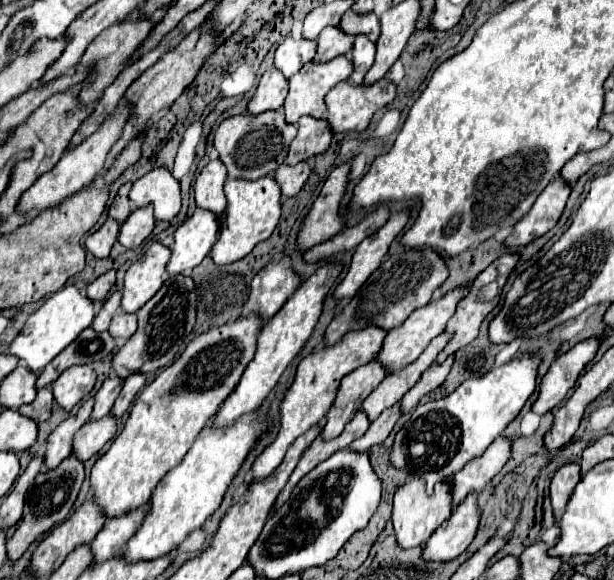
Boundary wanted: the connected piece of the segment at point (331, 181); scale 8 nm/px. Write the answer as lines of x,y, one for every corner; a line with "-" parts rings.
349,162
337,166
325,180
321,194
313,202
309,214
305,216
297,232
297,250
301,254
317,244
327,242
343,228
343,222
339,218
339,202
345,194
347,174
349,174

